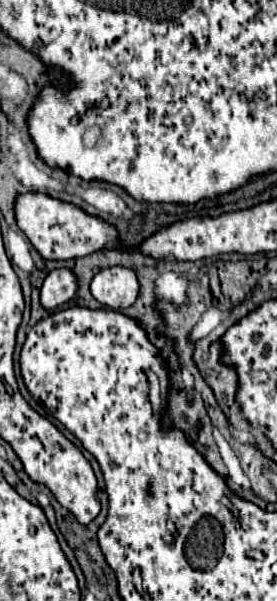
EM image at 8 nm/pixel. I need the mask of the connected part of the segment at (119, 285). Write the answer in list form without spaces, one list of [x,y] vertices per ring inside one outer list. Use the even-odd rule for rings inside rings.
[[[114,266],[100,270],[92,280],[92,296],[114,310],[128,308],[138,296],[138,280],[134,270]]]

